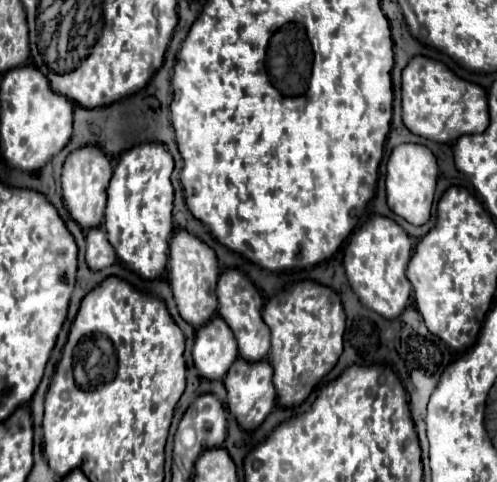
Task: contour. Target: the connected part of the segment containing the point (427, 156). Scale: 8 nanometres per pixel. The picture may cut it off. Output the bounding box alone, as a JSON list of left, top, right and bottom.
[385,142,439,226]

